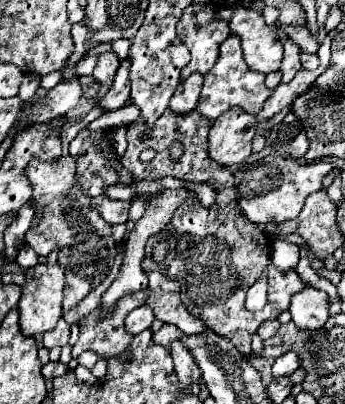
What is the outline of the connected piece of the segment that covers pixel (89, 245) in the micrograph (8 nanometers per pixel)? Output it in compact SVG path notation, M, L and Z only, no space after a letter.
M71 155L61 157L57 163L31 161L27 167L27 177L33 185L33 201L37 203L37 211L41 211L41 221L31 225L25 235L25 243L37 253L49 253L55 247L55 229L63 229L59 233L59 263L65 267L65 299L63 311L69 311L79 305L99 283L105 279L113 259L117 255L117 245L111 239L111 227L101 219L101 215L89 209L91 197L83 195L75 185L75 159Z

